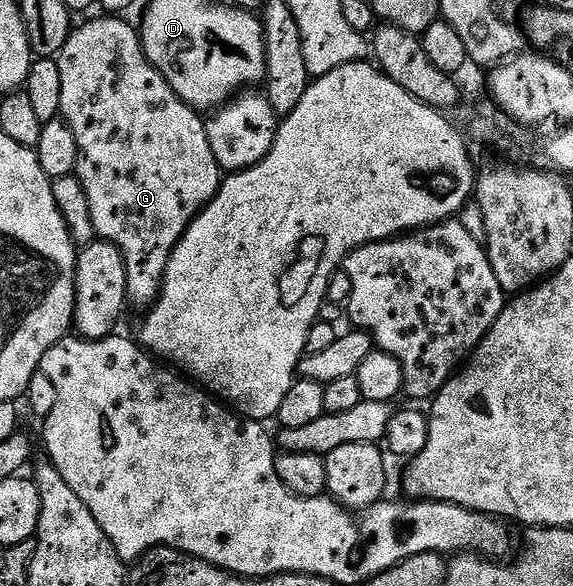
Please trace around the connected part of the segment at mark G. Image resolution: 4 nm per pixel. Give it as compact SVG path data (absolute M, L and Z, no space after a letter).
M103 17L107 19L91 19L72 30L67 38L67 44L59 50L58 61L61 69L61 105L59 115L73 129L73 137L77 137L77 149L79 160L75 166L75 176L81 181L85 189L85 197L89 197L89 213L93 216L93 229L96 236L102 242L114 243L123 254L123 260L127 266L127 297L133 304L144 303L150 305L159 298L159 289L163 285L163 275L167 272L167 262L173 253L173 249L181 241L181 237L187 231L187 226L199 216L199 212L219 191L221 182L221 168L217 157L213 157L213 149L209 145L207 125L204 116L195 108L173 93L173 89L161 77L161 73L147 60L147 54L143 52L143 41L138 30L135 31L123 20L123 17Z

